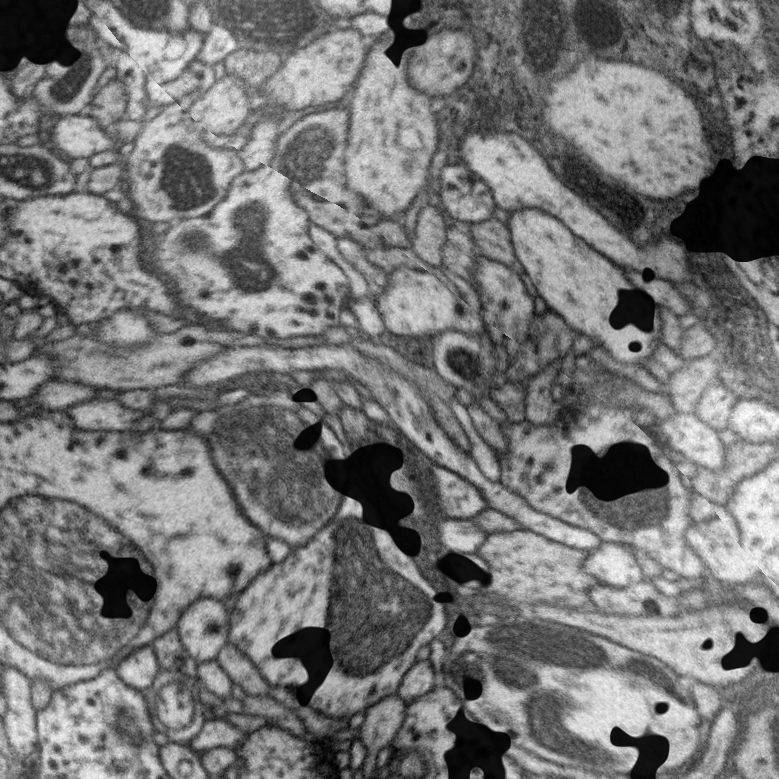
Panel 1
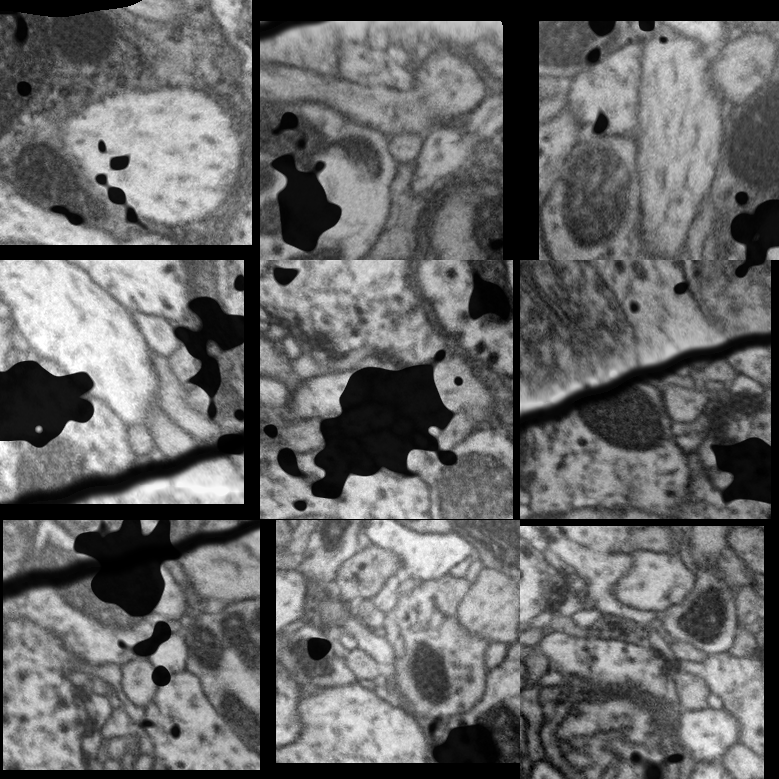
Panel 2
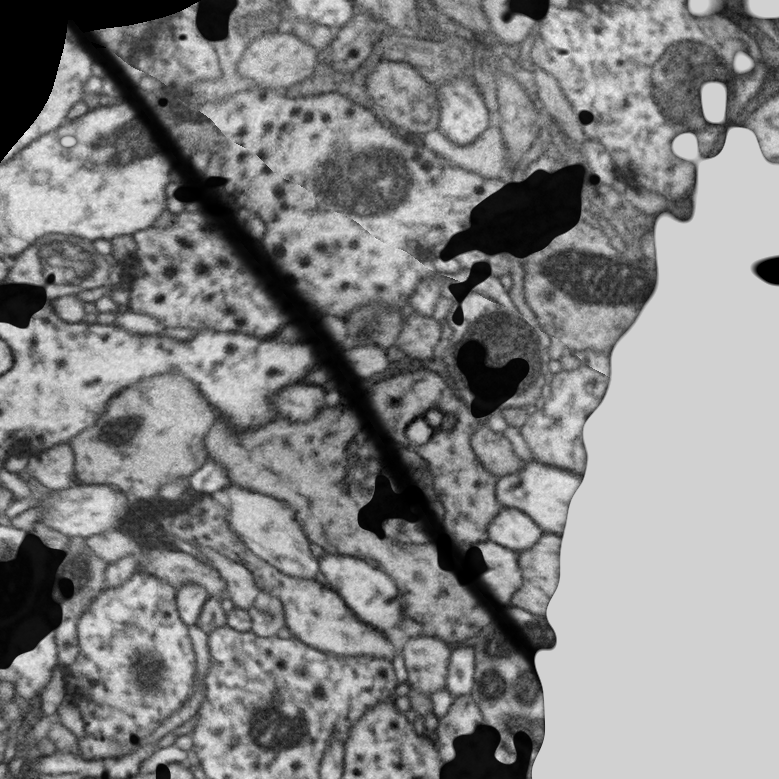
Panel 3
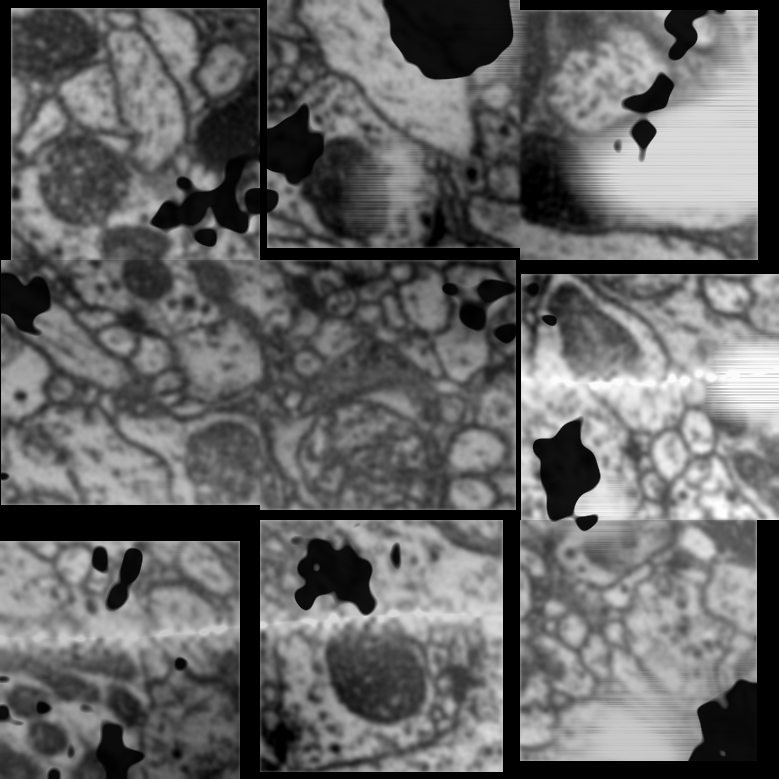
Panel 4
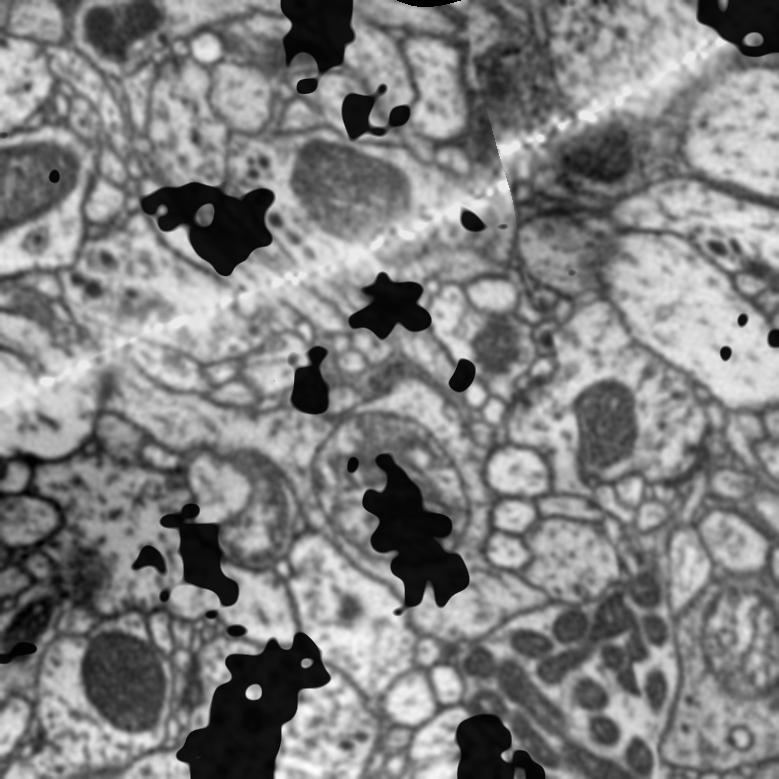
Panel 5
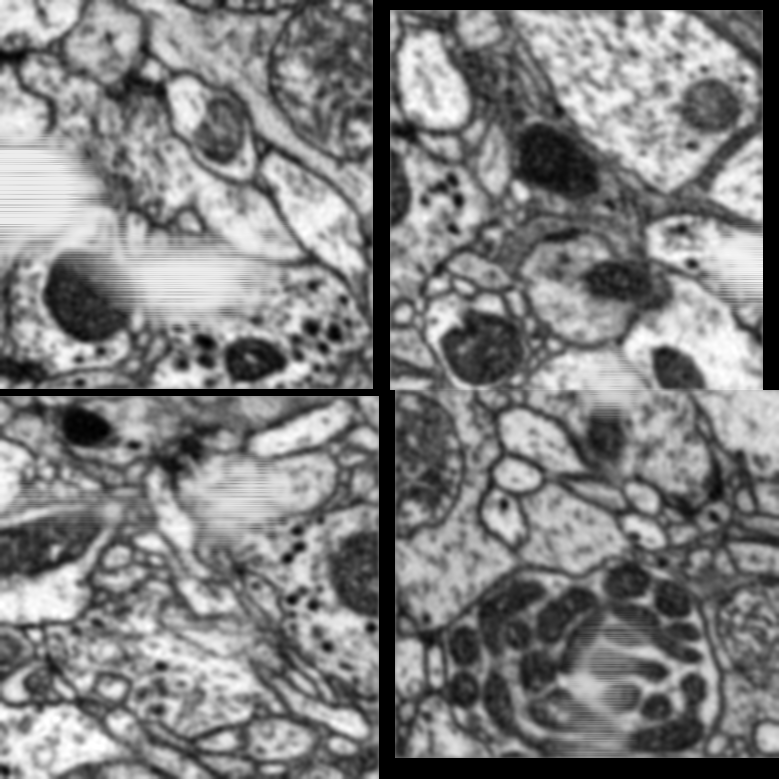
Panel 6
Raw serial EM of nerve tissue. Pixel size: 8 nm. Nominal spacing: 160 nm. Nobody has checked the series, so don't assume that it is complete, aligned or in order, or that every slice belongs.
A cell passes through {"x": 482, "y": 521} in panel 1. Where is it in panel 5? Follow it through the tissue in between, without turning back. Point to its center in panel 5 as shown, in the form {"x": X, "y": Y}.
{"x": 551, "y": 505}

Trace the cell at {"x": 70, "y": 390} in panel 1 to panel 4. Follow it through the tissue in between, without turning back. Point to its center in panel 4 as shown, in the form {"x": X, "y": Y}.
{"x": 156, "y": 355}

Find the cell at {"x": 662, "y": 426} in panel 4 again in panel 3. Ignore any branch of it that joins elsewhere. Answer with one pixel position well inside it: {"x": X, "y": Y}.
{"x": 371, "y": 596}

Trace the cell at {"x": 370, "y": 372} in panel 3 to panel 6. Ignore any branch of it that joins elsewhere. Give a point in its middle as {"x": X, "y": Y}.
{"x": 350, "y": 723}

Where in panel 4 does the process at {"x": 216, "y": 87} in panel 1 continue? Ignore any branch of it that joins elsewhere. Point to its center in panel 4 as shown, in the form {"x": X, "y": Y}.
{"x": 740, "y": 594}

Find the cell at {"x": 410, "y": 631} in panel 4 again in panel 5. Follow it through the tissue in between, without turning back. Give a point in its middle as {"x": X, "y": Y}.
{"x": 160, "y": 624}

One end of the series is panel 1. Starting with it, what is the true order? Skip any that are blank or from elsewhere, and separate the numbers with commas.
1, 2, 4, 5, 6, 3

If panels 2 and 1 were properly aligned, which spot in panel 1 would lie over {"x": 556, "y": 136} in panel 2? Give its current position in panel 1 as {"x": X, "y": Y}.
{"x": 284, "y": 110}

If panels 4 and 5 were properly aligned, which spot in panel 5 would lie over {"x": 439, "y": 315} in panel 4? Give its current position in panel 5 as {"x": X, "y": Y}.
{"x": 454, "y": 338}

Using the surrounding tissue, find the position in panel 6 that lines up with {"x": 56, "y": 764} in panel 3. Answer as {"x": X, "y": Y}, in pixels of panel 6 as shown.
{"x": 0, "y": 378}

